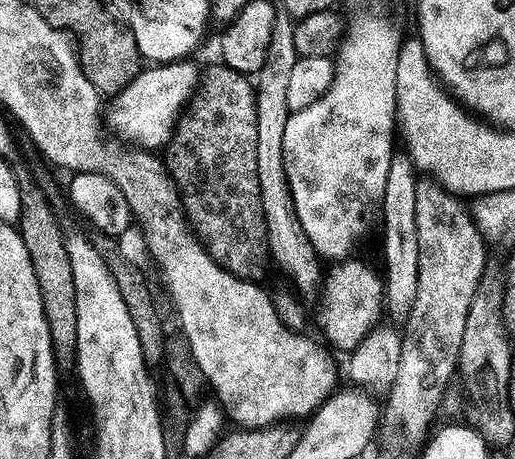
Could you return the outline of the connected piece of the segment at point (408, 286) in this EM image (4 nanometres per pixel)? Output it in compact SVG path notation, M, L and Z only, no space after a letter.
M393 150L390 157L390 173L386 173L386 193L382 204L382 223L384 219L384 268L385 280L385 312L391 322L404 323L410 318L413 311L414 301L417 300L418 291L418 229L414 221L414 200L418 198L416 192L416 181L418 172L416 166L412 164L412 158L408 155L407 150Z

